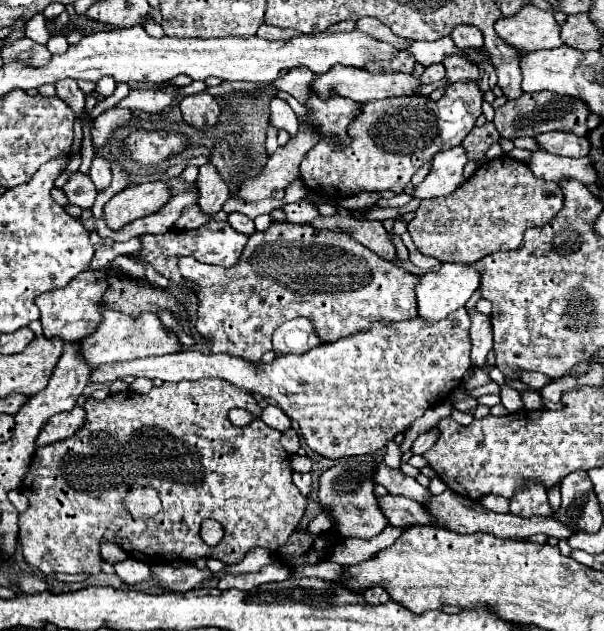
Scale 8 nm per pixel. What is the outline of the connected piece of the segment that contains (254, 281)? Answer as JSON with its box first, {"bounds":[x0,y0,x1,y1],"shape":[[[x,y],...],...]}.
{"bounds":[179,222,417,362],"shape":[[[271,222],[271,226],[265,230],[265,232],[253,232],[249,236],[249,242],[247,246],[243,248],[243,254],[241,254],[241,260],[237,260],[237,264],[233,268],[221,268],[221,266],[209,266],[209,264],[203,264],[199,260],[193,260],[193,258],[181,258],[179,262],[179,272],[181,276],[193,284],[193,292],[199,300],[199,306],[197,306],[197,322],[195,322],[195,328],[199,330],[199,334],[207,340],[209,344],[209,350],[211,354],[233,354],[233,356],[241,356],[245,360],[251,360],[251,362],[259,362],[263,358],[265,352],[269,352],[273,346],[271,346],[271,336],[273,332],[287,320],[293,320],[293,318],[309,318],[311,324],[313,324],[313,330],[317,330],[317,336],[321,336],[323,342],[335,342],[335,340],[341,340],[341,338],[347,338],[347,336],[355,336],[357,332],[367,332],[375,322],[385,322],[385,324],[391,324],[391,322],[403,322],[403,320],[413,320],[417,318],[417,302],[415,302],[415,284],[417,284],[417,276],[407,272],[405,268],[401,266],[395,266],[393,262],[385,262],[383,258],[375,256],[373,252],[369,252],[363,244],[357,244],[353,238],[341,234],[341,232],[327,232],[327,230],[317,230],[313,228],[311,224],[289,224],[289,222]]]}

